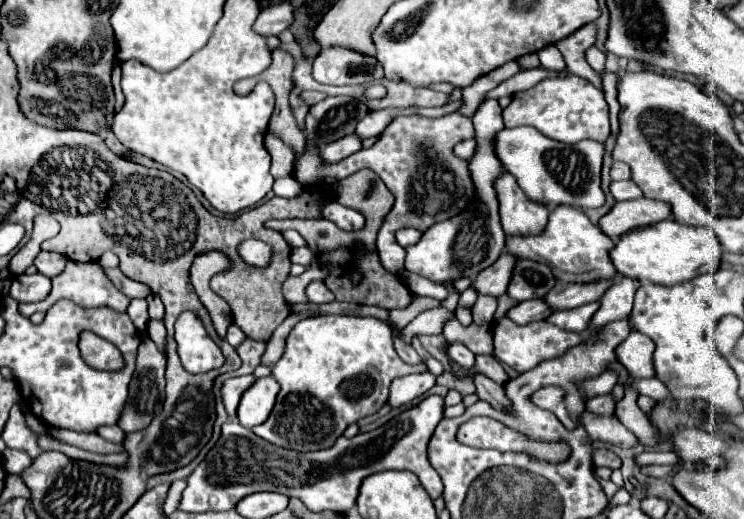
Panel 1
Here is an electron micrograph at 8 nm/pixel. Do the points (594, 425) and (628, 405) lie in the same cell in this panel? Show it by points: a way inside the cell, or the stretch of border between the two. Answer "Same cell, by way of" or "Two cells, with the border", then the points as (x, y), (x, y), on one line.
Two cells, with the border (614, 415), (628, 431), (635, 434), (638, 441)

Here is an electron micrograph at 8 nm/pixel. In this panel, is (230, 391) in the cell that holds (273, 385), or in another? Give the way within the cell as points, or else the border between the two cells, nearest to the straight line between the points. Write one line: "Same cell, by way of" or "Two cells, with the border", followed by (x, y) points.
Two cells, with the border (237, 420), (237, 408), (241, 398), (245, 390), (255, 382), (256, 378)

